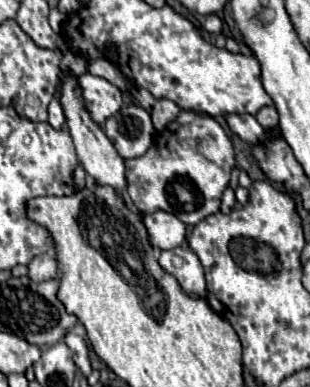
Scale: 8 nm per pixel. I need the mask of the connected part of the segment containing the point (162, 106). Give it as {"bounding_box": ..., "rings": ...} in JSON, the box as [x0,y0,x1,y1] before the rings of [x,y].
{"bounding_box":[152,99,180,133],"rings":[[[158,99],[152,107],[152,123],[157,133],[164,131],[164,127],[174,121],[174,117],[180,113],[178,105],[170,99]]]}

